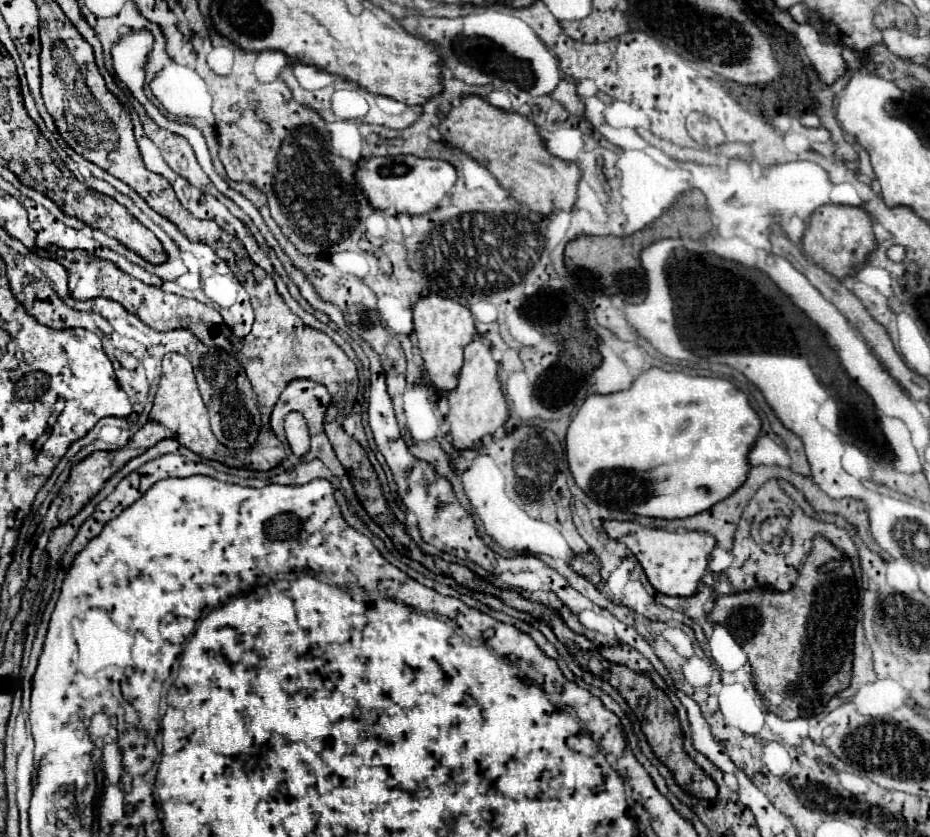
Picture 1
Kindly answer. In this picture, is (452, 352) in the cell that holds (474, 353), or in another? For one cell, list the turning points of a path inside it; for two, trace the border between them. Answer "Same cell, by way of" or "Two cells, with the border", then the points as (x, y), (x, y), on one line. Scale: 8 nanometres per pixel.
Two cells, with the border (445, 394), (445, 392), (457, 387), (464, 364), (464, 349), (475, 338)

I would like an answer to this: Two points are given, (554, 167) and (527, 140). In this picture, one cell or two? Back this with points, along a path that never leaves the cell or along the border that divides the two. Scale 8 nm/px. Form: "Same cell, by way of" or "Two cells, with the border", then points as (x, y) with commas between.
Same cell, by way of (540, 158)

